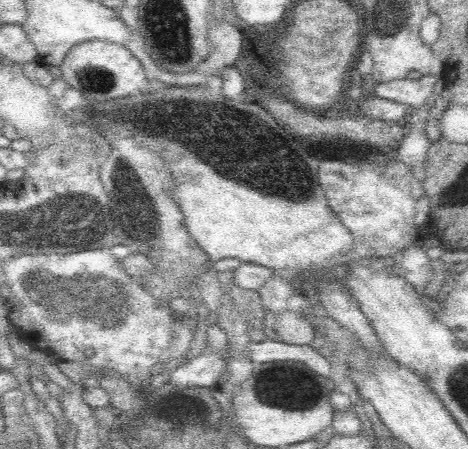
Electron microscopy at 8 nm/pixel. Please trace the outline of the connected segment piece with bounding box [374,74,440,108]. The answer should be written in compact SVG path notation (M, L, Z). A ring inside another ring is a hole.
M426 74L420 80L404 78L404 80L392 80L392 82L378 82L374 94L378 98L384 98L384 100L406 104L408 108L418 108L430 98L430 94L434 90L434 84L438 80L440 78L436 78L432 74Z

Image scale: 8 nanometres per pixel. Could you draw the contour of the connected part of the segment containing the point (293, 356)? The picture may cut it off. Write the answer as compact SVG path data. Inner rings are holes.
M264 340L260 344L250 342L246 348L246 356L254 364L268 364L268 362L308 362L316 350L312 346L296 346L278 340Z

